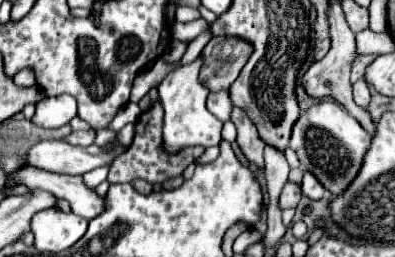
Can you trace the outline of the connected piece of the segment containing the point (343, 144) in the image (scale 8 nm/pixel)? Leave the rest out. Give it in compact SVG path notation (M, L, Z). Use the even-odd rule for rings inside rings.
M319 103L301 113L293 127L291 149L297 153L303 167L317 177L317 181L333 195L339 197L355 181L363 157L369 151L371 135L337 103Z

